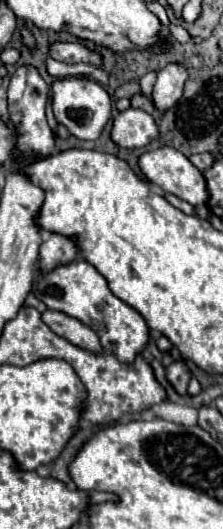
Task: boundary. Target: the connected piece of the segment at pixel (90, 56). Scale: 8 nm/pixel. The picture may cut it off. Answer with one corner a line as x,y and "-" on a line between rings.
54,42
48,46
48,50
54,60
68,62
68,64
88,62
88,64
100,66
100,62
102,62
102,56
98,52
88,50
84,44
76,44
76,42

